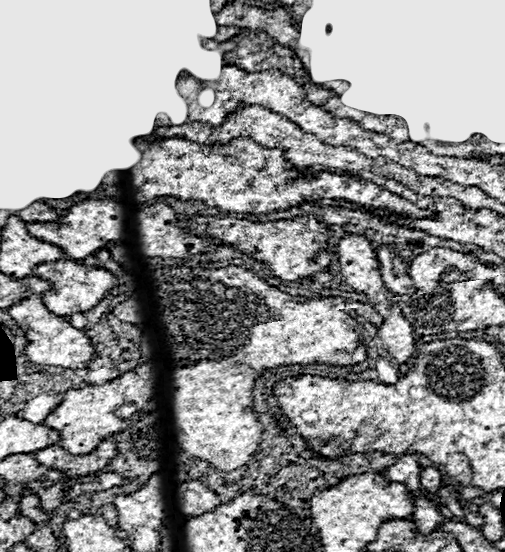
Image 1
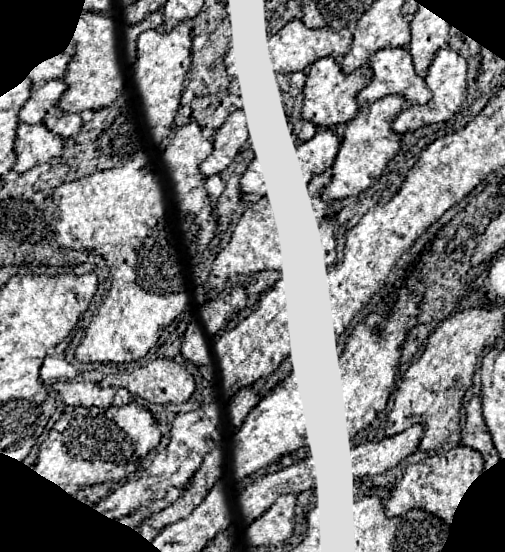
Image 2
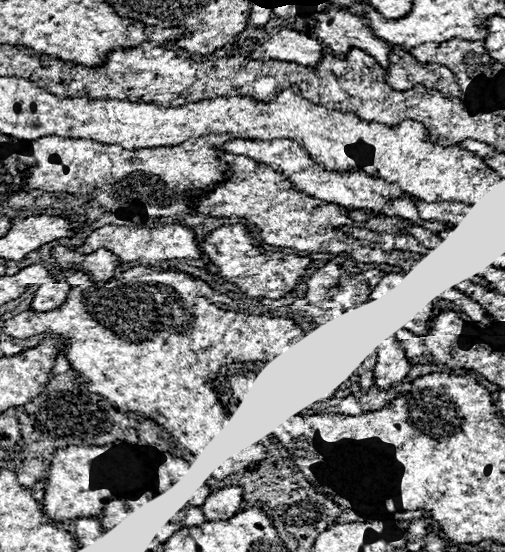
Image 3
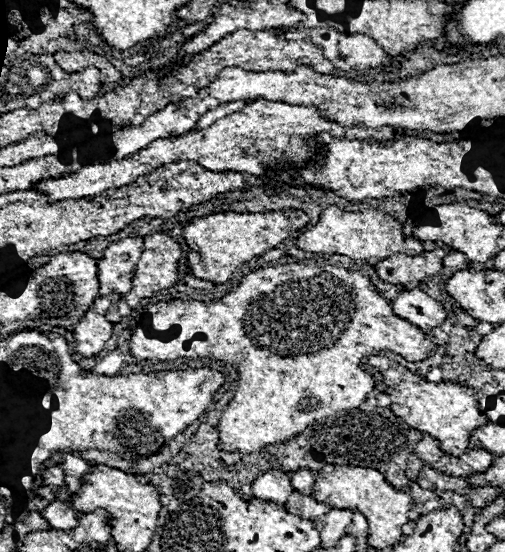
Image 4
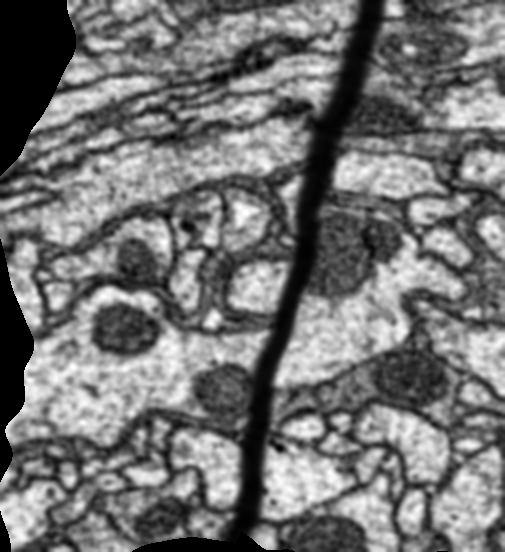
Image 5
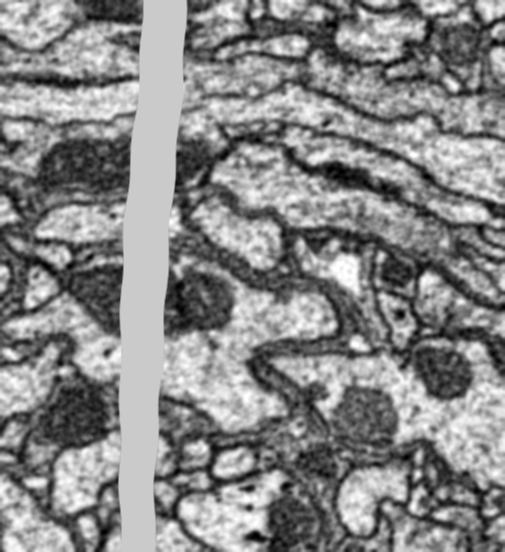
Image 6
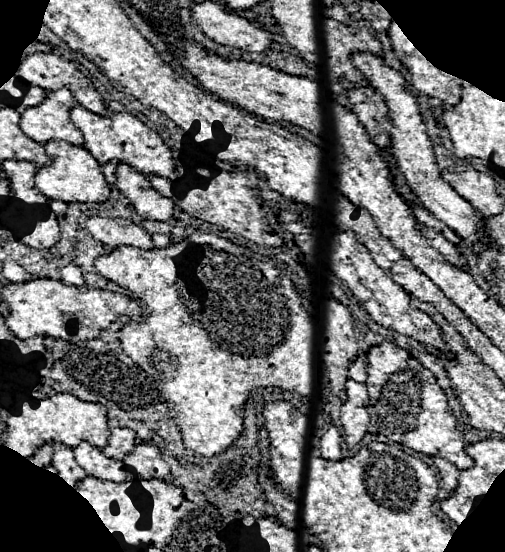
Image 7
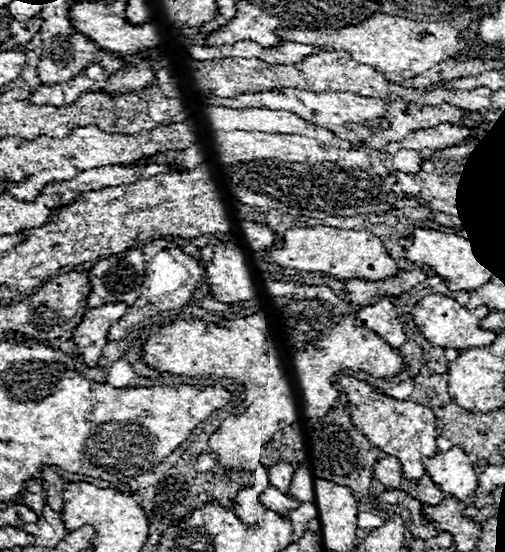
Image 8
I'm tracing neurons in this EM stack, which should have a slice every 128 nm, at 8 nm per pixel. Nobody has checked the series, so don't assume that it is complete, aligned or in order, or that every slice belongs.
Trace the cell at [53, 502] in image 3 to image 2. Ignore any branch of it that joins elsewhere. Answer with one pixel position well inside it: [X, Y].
[95, 71]

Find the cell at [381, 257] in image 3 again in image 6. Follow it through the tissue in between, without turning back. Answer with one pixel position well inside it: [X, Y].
[273, 195]

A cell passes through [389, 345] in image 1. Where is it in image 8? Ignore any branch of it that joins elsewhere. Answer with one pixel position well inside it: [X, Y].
[90, 337]

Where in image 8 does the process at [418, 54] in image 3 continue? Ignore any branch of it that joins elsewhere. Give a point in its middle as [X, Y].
[66, 52]

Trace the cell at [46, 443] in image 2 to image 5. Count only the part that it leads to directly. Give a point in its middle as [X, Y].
[145, 243]

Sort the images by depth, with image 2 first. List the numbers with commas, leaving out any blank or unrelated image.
2, 7, 1, 4, 5, 8, 6, 3

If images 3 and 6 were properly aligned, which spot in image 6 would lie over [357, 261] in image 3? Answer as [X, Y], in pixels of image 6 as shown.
[341, 242]

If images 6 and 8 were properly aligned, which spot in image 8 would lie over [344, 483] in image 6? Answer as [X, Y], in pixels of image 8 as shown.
[150, 512]

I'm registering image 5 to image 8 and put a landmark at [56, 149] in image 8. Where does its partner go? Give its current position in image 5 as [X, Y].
[124, 92]

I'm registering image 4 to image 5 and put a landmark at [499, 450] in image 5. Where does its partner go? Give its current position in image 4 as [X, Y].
[461, 504]

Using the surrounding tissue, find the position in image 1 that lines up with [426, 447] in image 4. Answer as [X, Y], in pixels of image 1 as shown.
[96, 446]

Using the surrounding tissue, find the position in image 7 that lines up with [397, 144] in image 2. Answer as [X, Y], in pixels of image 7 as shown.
[126, 120]

